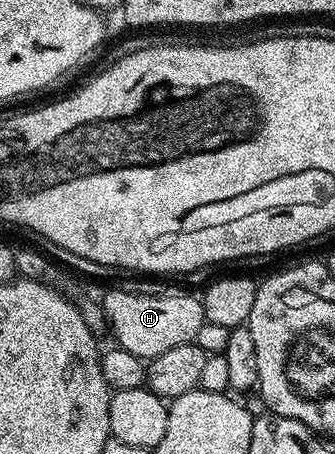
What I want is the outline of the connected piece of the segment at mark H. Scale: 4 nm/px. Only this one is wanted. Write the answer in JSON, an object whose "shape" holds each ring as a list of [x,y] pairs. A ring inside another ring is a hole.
{"shape":[[[111,290],[101,299],[103,316],[110,333],[115,333],[118,349],[150,360],[177,348],[177,344],[194,342],[197,328],[204,322],[203,304],[191,294],[138,294],[135,290]]]}

